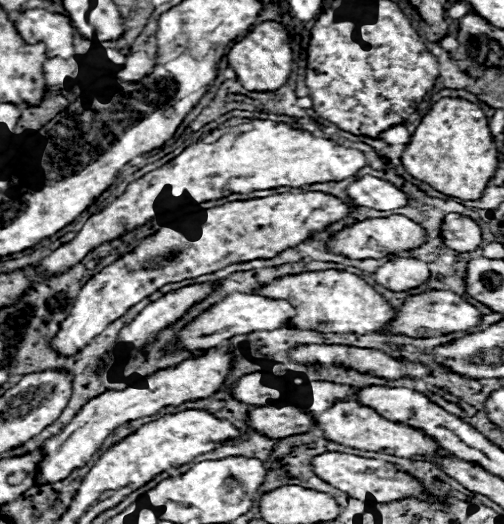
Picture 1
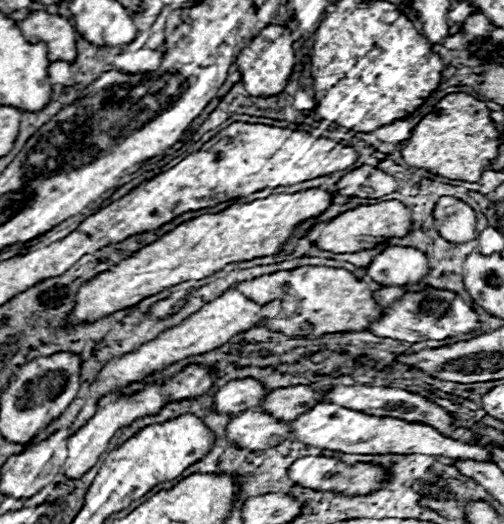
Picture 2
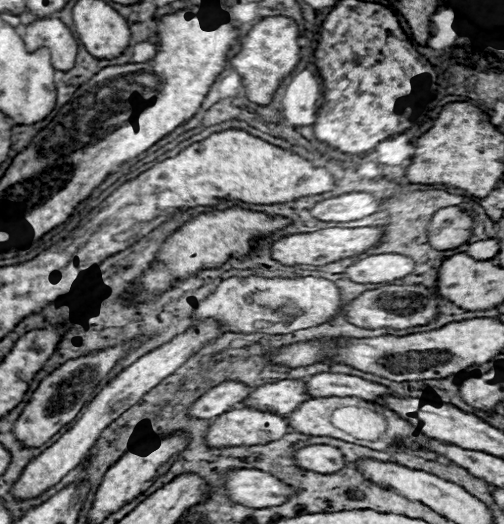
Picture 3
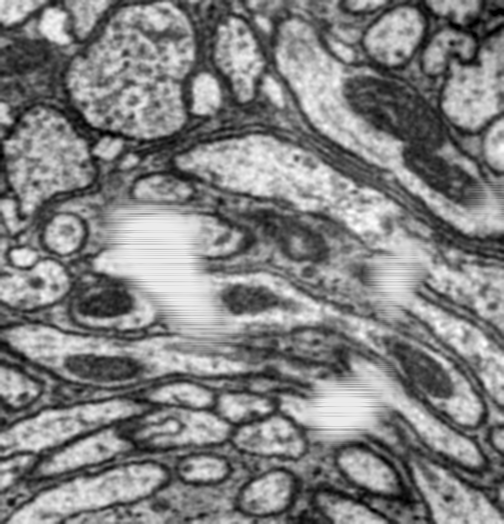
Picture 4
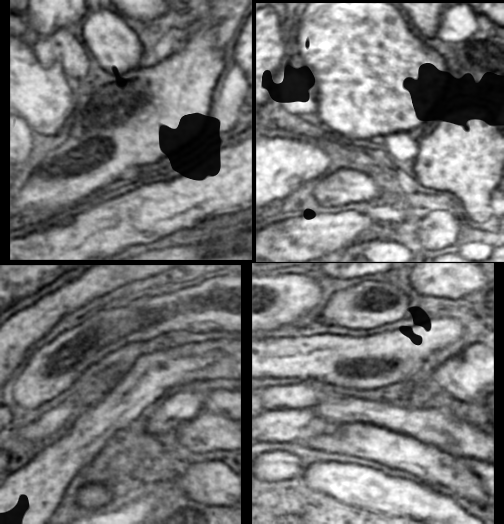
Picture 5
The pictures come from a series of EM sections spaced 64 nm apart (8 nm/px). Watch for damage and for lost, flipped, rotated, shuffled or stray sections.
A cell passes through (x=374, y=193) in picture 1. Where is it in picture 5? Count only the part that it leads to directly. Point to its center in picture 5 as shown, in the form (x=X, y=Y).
(x=346, y=186)

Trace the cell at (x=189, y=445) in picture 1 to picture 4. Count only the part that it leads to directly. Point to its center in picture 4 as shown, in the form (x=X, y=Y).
(x=361, y=467)

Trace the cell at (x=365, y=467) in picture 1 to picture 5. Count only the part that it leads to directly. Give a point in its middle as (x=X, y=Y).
(x=275, y=467)

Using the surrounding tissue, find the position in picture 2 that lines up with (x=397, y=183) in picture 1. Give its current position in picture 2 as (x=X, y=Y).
(x=395, y=170)

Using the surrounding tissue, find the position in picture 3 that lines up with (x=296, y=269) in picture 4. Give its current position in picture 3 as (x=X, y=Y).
(x=212, y=270)

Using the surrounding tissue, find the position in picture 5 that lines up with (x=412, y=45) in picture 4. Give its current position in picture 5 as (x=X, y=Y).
(x=94, y=46)

